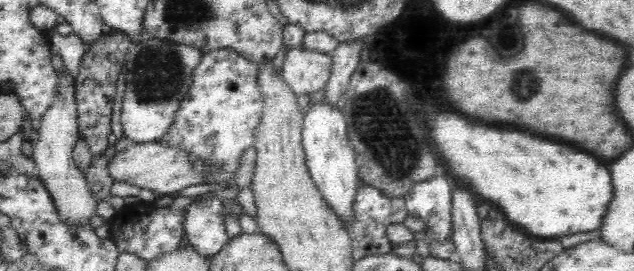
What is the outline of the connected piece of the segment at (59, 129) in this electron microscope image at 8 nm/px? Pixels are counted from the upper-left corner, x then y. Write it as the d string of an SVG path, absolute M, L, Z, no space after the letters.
M67 67L56 72L57 80L54 88L54 100L49 108L41 114L39 127L36 128L36 141L33 146L33 160L37 167L38 179L47 187L61 217L69 223L84 223L96 214L98 201L90 193L84 179L84 174L79 172L73 158L73 148L79 134L78 101L75 92L76 78L69 73Z

